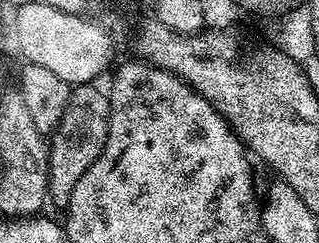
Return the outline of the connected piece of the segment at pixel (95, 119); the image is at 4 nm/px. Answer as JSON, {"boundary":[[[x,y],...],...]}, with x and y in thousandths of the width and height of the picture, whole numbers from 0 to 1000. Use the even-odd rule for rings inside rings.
{"boundary":[[[273,342],[226,366],[219,424],[150,597],[150,819],[157,844],[185,856],[191,872],[207,868],[241,741],[273,716],[292,663],[326,617],[329,576],[339,572],[345,399],[304,358],[307,350]]]}

